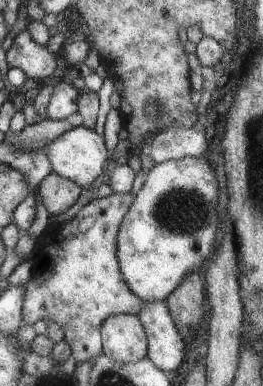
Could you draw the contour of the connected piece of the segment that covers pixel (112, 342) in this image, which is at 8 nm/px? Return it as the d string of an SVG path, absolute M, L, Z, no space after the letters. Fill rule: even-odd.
M117 314L103 325L103 353L120 362L148 357L148 336L137 315Z

